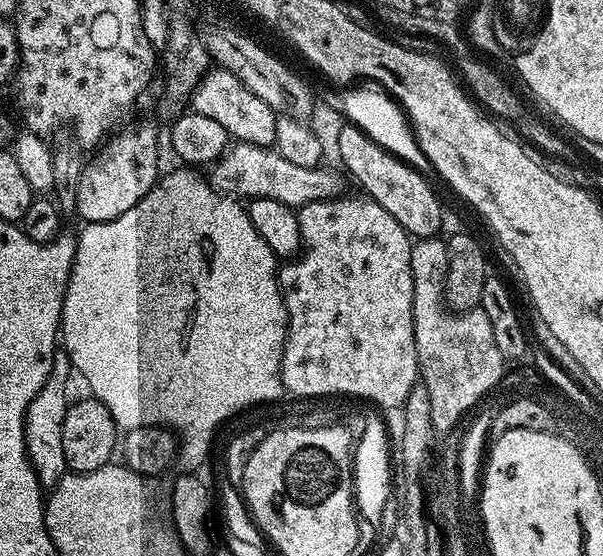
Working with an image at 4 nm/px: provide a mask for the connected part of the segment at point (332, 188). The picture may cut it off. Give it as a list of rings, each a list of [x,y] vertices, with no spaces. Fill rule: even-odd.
[[[241,142],[232,146],[229,146],[210,167],[212,186],[229,197],[243,197],[248,201],[254,199],[282,201],[290,208],[299,209],[305,207],[307,203],[316,203],[320,199],[334,199],[341,194],[339,177],[332,171],[324,171],[323,166],[294,165],[291,161],[286,161],[286,157],[282,157],[272,147],[259,147],[253,143]]]

